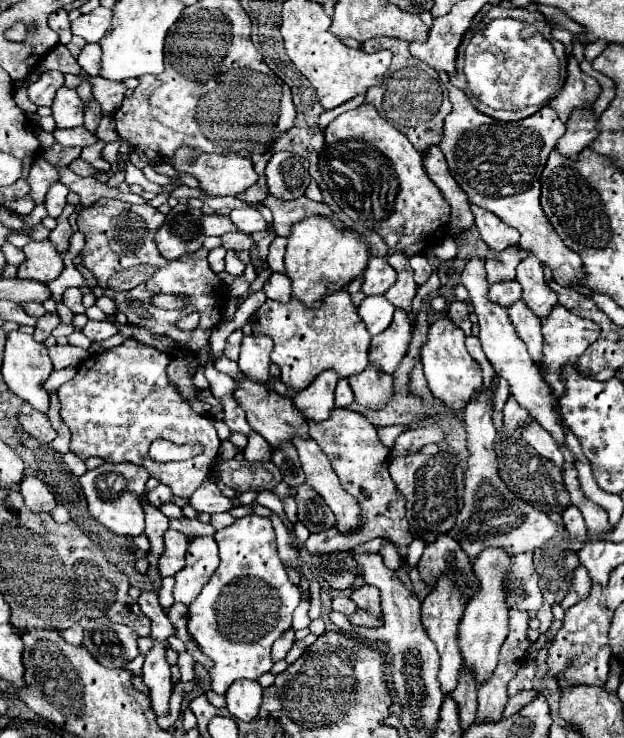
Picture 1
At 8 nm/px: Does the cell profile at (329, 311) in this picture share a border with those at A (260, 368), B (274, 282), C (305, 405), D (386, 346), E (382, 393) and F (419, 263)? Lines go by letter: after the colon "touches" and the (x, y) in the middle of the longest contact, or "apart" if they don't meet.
A: touches (270, 339)
B: touches (280, 301)
C: touches (318, 375)
D: touches (368, 350)
E: touches (358, 373)
F: apart

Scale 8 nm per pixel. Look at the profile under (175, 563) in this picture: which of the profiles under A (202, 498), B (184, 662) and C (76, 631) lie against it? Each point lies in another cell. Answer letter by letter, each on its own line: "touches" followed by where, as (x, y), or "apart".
A: apart
B: apart
C: apart

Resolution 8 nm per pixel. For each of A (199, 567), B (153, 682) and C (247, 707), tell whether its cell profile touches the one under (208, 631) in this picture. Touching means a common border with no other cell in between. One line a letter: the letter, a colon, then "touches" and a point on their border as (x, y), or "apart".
A: touches (210, 576)
B: apart
C: touches (239, 679)

